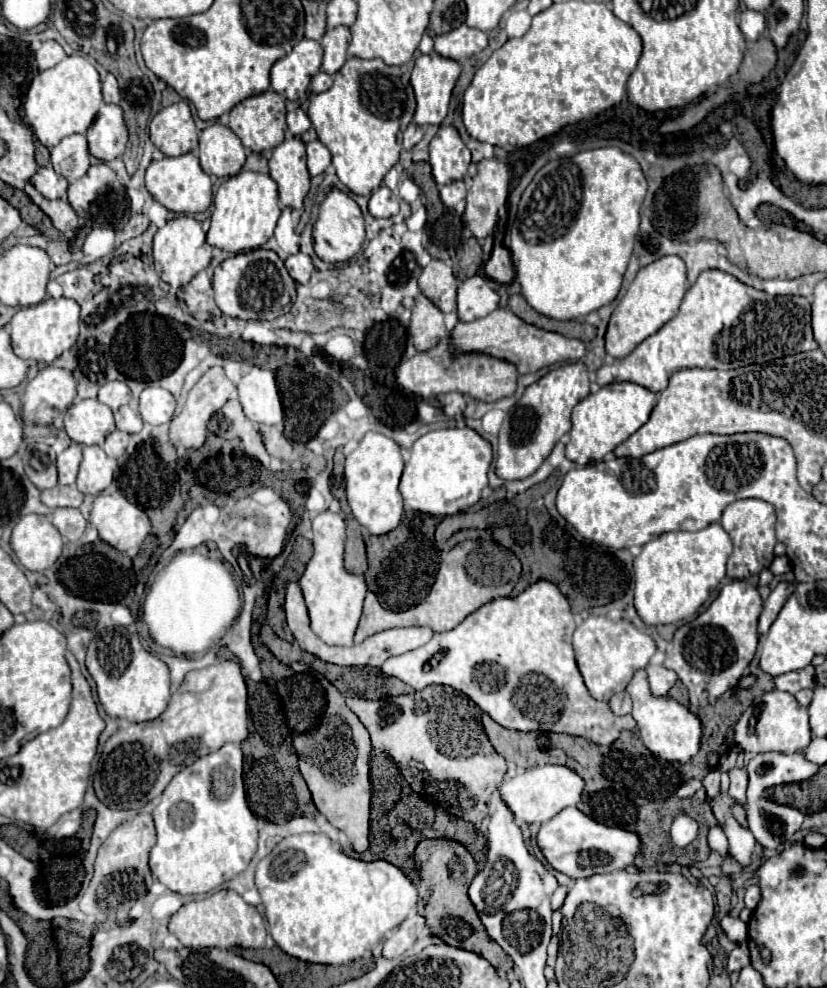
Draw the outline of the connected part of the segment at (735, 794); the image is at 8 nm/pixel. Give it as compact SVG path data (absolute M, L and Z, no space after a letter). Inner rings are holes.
M731 769L729 771L731 777L731 785L729 785L729 797L739 803L741 807L745 807L745 791L747 791L747 771L745 769Z

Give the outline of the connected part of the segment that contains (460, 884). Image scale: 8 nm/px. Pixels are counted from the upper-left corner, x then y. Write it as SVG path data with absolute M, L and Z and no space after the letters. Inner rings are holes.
M425 839L417 845L413 857L415 857L415 867L419 871L419 877L423 879L425 887L429 889L427 897L419 901L419 913L425 917L431 935L437 935L447 945L479 953L495 969L505 967L507 955L493 939L489 939L489 935L485 933L485 927L479 921L479 915L477 915L473 903L467 897L471 879L477 873L477 865L471 857L471 853L457 841Z

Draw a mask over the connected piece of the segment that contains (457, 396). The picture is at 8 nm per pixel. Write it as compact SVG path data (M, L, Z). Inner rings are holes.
M449 393L443 401L443 413L449 417L459 415L465 409L465 399L461 393Z

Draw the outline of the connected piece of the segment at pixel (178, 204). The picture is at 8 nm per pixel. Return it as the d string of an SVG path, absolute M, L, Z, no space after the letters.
M185 153L179 157L163 157L161 161L151 161L145 173L147 191L169 211L173 213L203 213L209 209L213 201L211 179L201 169L199 159L193 153Z

